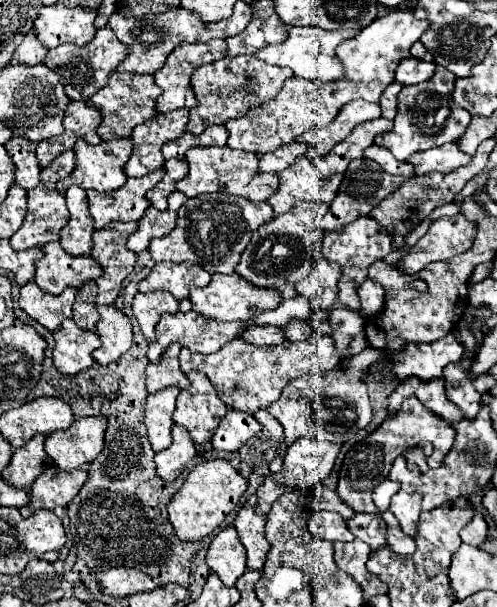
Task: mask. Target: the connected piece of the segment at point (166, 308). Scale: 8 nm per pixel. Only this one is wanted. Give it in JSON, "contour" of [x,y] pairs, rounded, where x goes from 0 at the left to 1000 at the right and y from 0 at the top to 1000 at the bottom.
{"contour":[[[278,481],[270,488],[270,498],[266,498],[266,514],[282,534],[282,544],[286,550],[294,554],[298,563],[310,563],[314,557],[314,534],[322,527],[326,517],[354,517],[358,514],[358,498],[354,491],[342,484],[342,481]]]}

